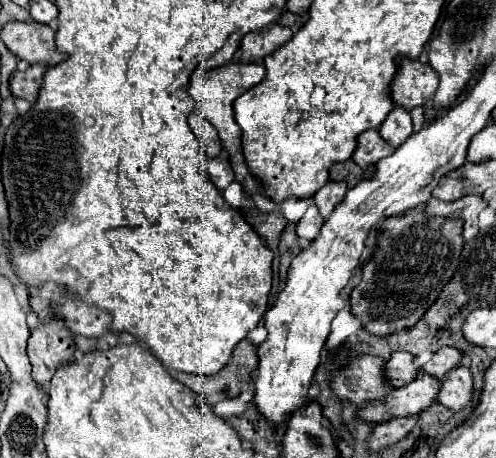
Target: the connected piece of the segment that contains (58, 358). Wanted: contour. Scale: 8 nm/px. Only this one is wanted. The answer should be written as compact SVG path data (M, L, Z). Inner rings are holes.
M51 320L49 324L35 324L31 332L27 356L33 368L33 380L37 386L47 392L47 384L53 378L53 372L63 366L75 362L75 344L71 332L65 328L63 320Z

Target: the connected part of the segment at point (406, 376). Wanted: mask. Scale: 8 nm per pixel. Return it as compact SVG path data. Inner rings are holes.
M393 352L391 358L385 362L385 372L389 376L389 382L395 388L401 388L417 376L419 368L413 364L413 356L409 352Z

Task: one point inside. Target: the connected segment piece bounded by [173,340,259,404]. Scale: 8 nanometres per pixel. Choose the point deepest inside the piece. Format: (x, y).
(226, 384)

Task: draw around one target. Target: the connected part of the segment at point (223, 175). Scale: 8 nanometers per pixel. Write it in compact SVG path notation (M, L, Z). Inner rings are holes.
M219 154L219 156L211 158L211 160L207 162L207 170L209 170L211 182L213 182L219 190L223 190L227 184L231 184L231 182L235 180L227 154Z

